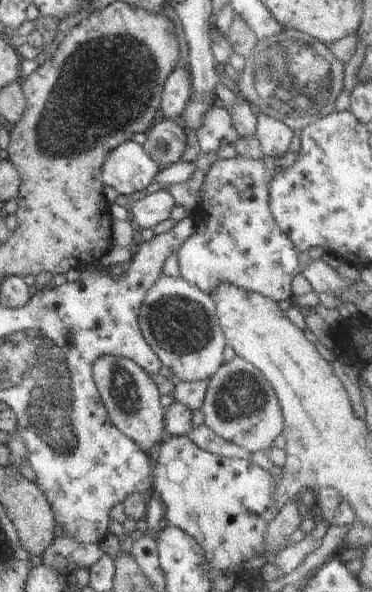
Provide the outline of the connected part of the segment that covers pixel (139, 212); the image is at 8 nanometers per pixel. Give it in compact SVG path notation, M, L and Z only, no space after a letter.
M152 188L150 191L139 195L129 208L134 219L133 225L139 228L152 230L155 226L171 218L175 201L165 190Z

